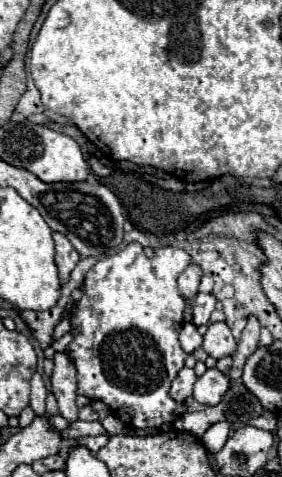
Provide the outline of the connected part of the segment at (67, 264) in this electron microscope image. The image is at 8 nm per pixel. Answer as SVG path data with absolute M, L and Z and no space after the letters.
M54 232L52 238L54 238L54 244L56 244L56 266L58 266L58 272L60 272L60 282L64 284L64 282L68 282L70 272L78 264L80 256L78 256L76 248L68 242L68 238L64 238L64 234Z

